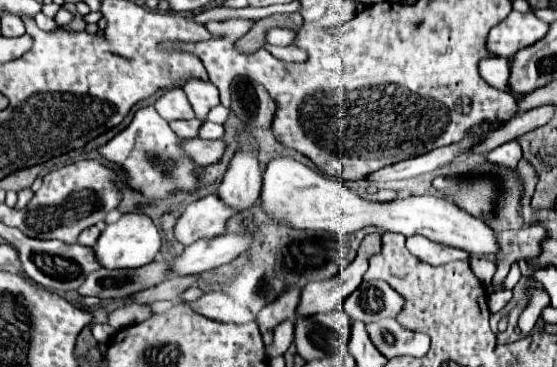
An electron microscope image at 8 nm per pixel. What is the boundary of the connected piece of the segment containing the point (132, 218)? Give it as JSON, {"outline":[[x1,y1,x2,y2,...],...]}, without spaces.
{"outline":[[129,212,121,214,121,218,113,224,107,224,105,230,101,232,97,244,93,246,99,262,103,268,139,268,145,266,145,262,151,262,161,248,161,234,155,228,153,220,145,214]]}

